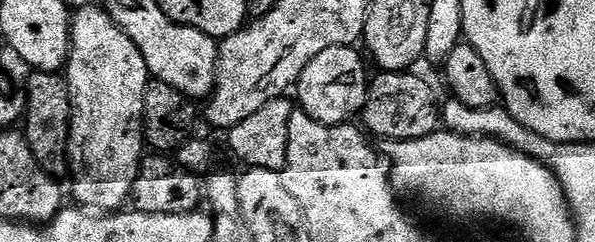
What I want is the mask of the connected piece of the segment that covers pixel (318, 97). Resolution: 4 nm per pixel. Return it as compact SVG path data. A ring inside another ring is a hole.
M337 46L320 52L308 68L298 77L296 91L301 109L314 117L314 121L323 122L325 126L340 126L351 121L353 116L361 115L366 104L368 73L366 62L357 54L354 46Z

